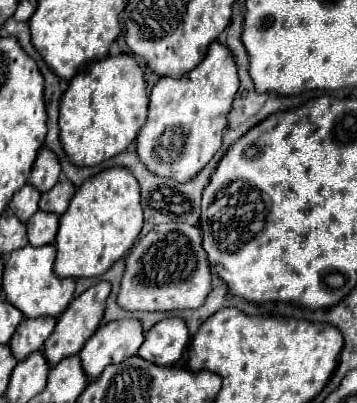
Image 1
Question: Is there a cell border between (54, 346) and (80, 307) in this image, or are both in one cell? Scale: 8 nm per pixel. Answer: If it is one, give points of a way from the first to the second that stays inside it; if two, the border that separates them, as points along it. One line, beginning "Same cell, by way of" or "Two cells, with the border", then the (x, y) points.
Same cell, by way of (62, 342), (72, 331)

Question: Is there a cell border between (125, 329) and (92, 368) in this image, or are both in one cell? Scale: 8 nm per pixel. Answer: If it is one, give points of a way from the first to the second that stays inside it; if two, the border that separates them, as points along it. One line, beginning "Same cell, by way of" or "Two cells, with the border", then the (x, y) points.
Same cell, by way of (108, 348)

